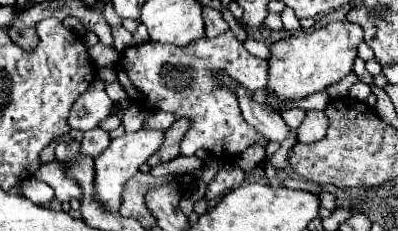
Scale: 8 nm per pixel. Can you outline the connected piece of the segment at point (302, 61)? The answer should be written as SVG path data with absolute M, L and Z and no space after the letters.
M344 19L328 23L316 31L292 33L270 45L266 109L282 113L288 109L284 105L286 101L304 99L316 91L324 91L326 87L342 81L352 71L356 59L356 47L360 41L362 41L360 27Z

